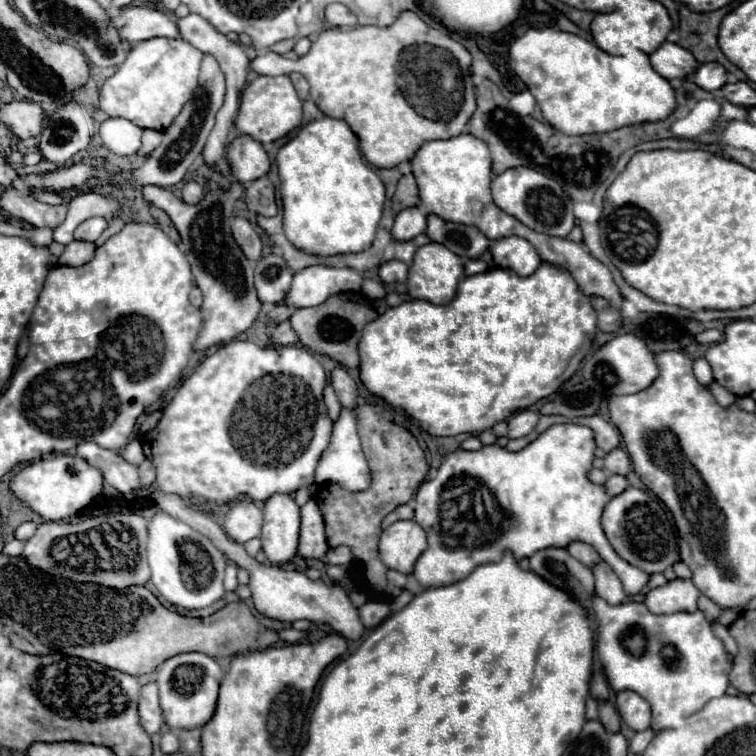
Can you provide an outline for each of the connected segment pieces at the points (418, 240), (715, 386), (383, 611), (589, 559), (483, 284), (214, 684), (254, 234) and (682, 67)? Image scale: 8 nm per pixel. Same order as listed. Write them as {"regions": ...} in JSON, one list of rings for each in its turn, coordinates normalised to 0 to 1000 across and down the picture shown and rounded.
{"regions":[[[[561,308],[553,311],[553,313],[548,313],[548,316],[542,316],[542,319],[521,319],[521,329],[524,329],[521,340],[526,345],[534,345],[537,351],[542,351],[550,329],[558,327],[558,324],[563,324],[563,321],[569,321],[569,319],[566,319],[566,311],[561,311]]],[[[942,504],[942,507],[937,509],[937,515],[942,517],[942,522],[947,525],[947,530],[950,530],[955,538],[963,538],[963,536],[968,536],[968,533],[974,530],[974,522],[971,522],[968,517],[958,515],[950,504]]],[[[487,795],[474,806],[474,813],[484,832],[495,832],[516,813],[516,803],[508,795]]],[[[759,716],[759,718],[754,718],[749,726],[751,726],[751,731],[754,731],[757,737],[762,737],[762,739],[765,739],[770,747],[775,747],[775,750],[786,750],[791,742],[796,742],[794,734],[788,731],[788,726],[786,726],[783,721],[778,721],[778,718]]],[[[722,345],[701,366],[685,366],[683,361],[669,358],[669,356],[648,356],[643,361],[632,361],[632,364],[611,369],[606,377],[603,393],[593,403],[574,403],[569,398],[548,396],[548,398],[537,398],[526,406],[513,406],[511,414],[505,414],[497,425],[487,427],[476,446],[476,504],[492,522],[505,525],[511,533],[519,536],[519,541],[534,544],[542,554],[548,554],[569,575],[593,578],[593,575],[608,575],[608,573],[635,573],[640,567],[648,567],[651,562],[661,560],[664,554],[672,554],[685,541],[696,541],[696,538],[706,536],[709,530],[730,522],[767,485],[767,478],[778,467],[788,438],[791,438],[788,435],[788,414],[780,406],[780,393],[775,393],[772,388],[765,385],[765,380],[751,358],[743,358]]],[[[241,864],[217,874],[209,882],[206,903],[212,911],[212,933],[214,933],[220,956],[228,964],[254,964],[275,956],[286,935],[288,909],[294,896],[296,890],[291,880],[270,864]]],[[[312,287],[307,292],[307,311],[310,319],[317,324],[320,335],[331,343],[331,345],[341,345],[347,340],[347,313],[344,308],[331,298],[328,290],[323,287]]],[[[884,54],[860,73],[860,81],[868,97],[873,97],[884,107],[894,102],[910,102],[923,89],[923,81],[913,67]]]]}

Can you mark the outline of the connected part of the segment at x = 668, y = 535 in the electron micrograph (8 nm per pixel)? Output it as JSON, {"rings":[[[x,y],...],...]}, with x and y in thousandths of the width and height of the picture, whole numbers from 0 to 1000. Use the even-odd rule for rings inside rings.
{"rings":[[[831,644],[825,652],[810,657],[796,679],[796,700],[810,721],[810,726],[833,747],[849,753],[852,758],[876,758],[881,750],[897,742],[894,716],[889,697],[884,692],[884,679],[878,665],[841,644]]]}

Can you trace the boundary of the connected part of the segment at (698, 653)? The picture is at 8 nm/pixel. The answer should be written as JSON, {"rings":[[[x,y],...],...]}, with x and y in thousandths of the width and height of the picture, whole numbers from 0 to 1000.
{"rings":[[[783,790],[791,829],[791,866],[812,914],[833,911],[862,935],[860,964],[892,964],[905,948],[923,943],[939,925],[955,922],[963,911],[968,866],[942,837],[942,824],[929,808],[862,813],[852,798],[804,800],[796,790]]]}

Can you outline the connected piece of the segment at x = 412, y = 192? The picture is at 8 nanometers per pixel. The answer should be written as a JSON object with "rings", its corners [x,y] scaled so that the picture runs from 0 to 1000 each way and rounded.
{"rings":[[[545,229],[534,231],[526,242],[526,250],[521,255],[521,263],[519,269],[526,274],[526,276],[534,276],[534,274],[548,274],[556,269],[556,261],[553,261],[553,247],[550,247],[550,239],[545,234]]]}

